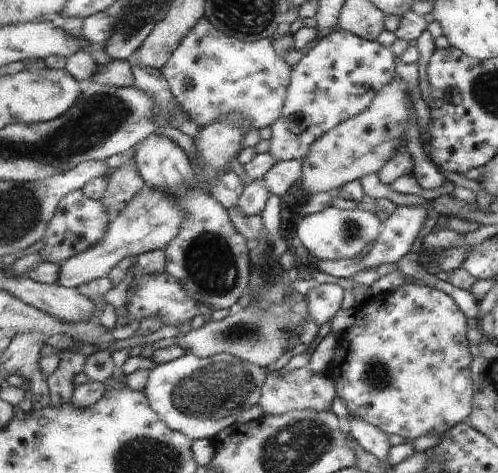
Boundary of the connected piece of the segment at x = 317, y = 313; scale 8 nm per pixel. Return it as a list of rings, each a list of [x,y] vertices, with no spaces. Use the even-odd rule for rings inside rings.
[[[320,284],[308,293],[308,308],[312,320],[323,326],[341,310],[345,290],[337,284]]]

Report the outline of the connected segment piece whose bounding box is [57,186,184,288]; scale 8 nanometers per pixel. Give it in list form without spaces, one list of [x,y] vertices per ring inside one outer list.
[[[145,186],[145,189],[133,201],[130,201],[121,213],[111,217],[106,234],[97,243],[71,259],[67,259],[61,265],[57,285],[77,288],[97,278],[109,277],[125,258],[137,257],[151,250],[164,250],[179,234],[183,215],[178,203],[166,194],[166,190],[159,190],[159,188],[154,190]]]

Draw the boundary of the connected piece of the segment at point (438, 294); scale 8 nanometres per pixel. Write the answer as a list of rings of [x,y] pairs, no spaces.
[[[407,284],[397,288],[392,292],[383,292],[373,295],[366,303],[354,306],[354,324],[343,331],[339,338],[339,345],[335,354],[335,359],[331,362],[326,374],[335,384],[336,394],[343,401],[351,415],[365,420],[368,424],[378,427],[381,431],[388,434],[400,435],[407,442],[422,436],[441,435],[449,432],[462,423],[469,422],[476,402],[476,388],[472,372],[474,358],[472,356],[472,344],[467,338],[469,332],[469,320],[457,306],[457,302],[447,296],[441,290],[435,290],[426,284]]]

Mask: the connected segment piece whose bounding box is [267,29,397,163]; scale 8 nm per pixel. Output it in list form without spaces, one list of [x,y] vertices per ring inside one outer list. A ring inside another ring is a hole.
[[[344,29],[319,38],[292,68],[281,117],[270,127],[272,135],[267,153],[277,163],[307,159],[319,138],[372,106],[377,94],[397,76],[395,57],[389,47]]]

